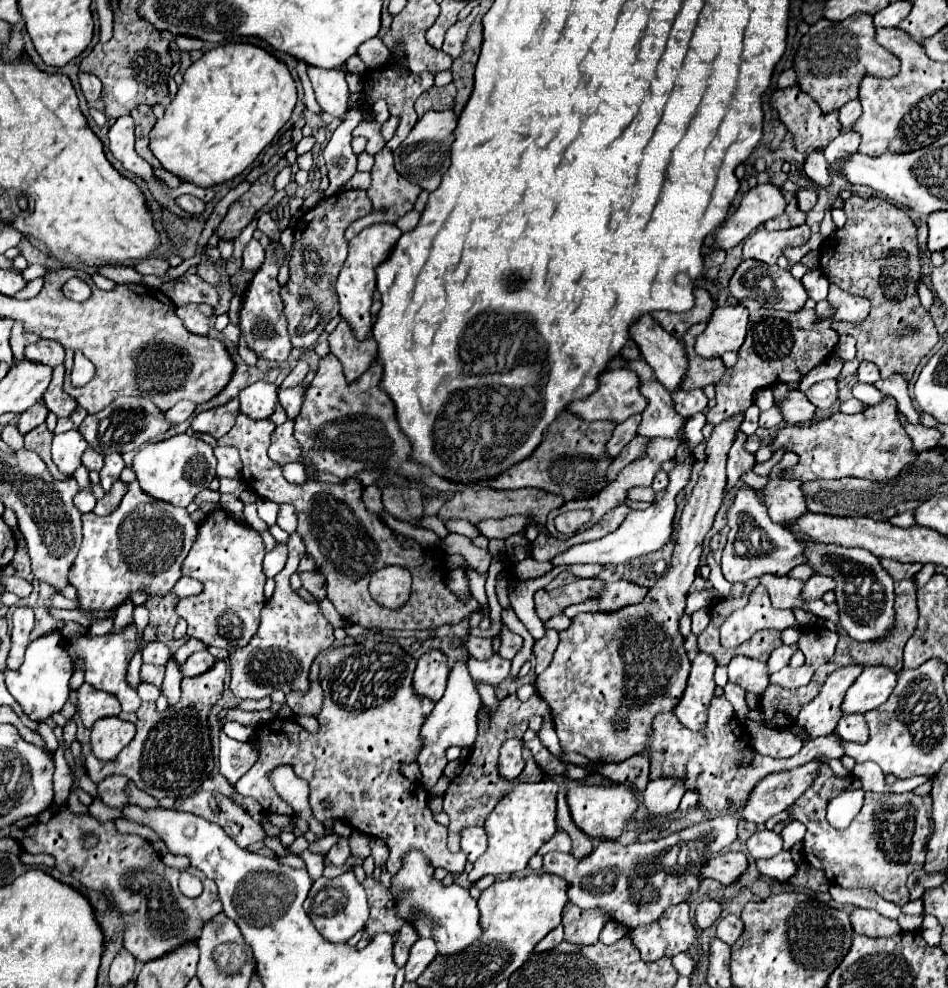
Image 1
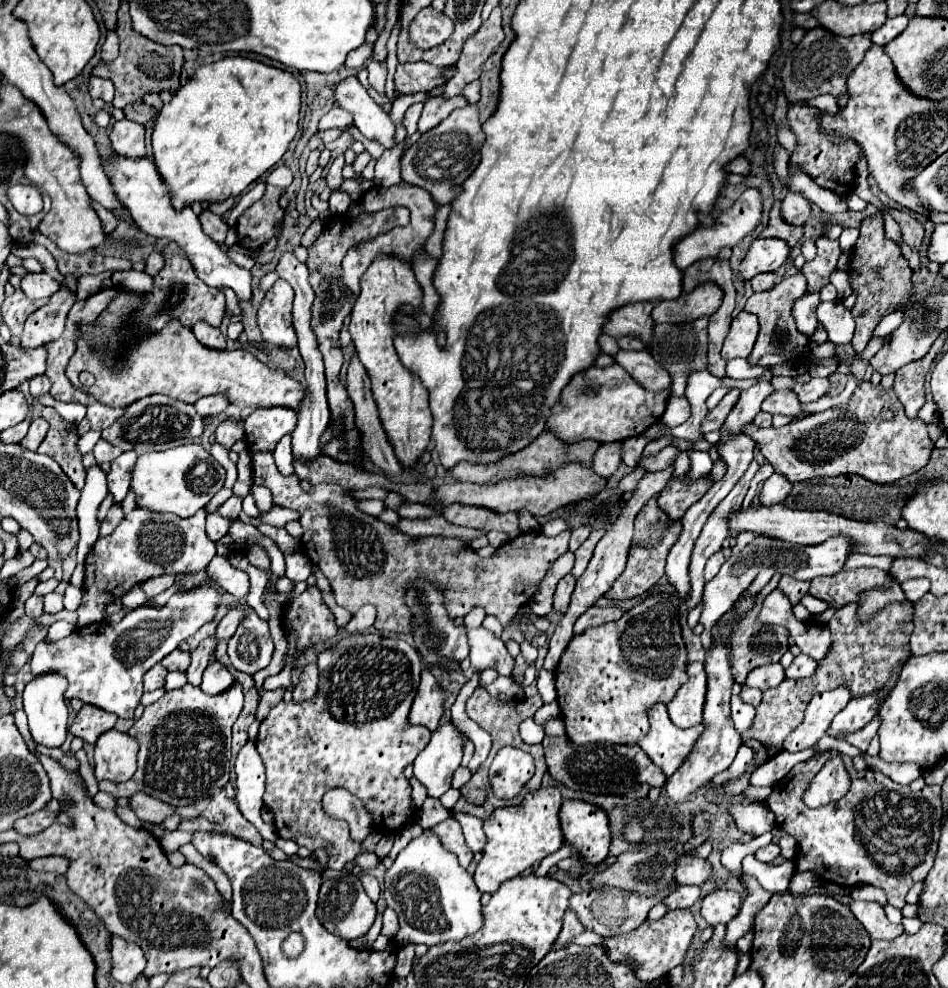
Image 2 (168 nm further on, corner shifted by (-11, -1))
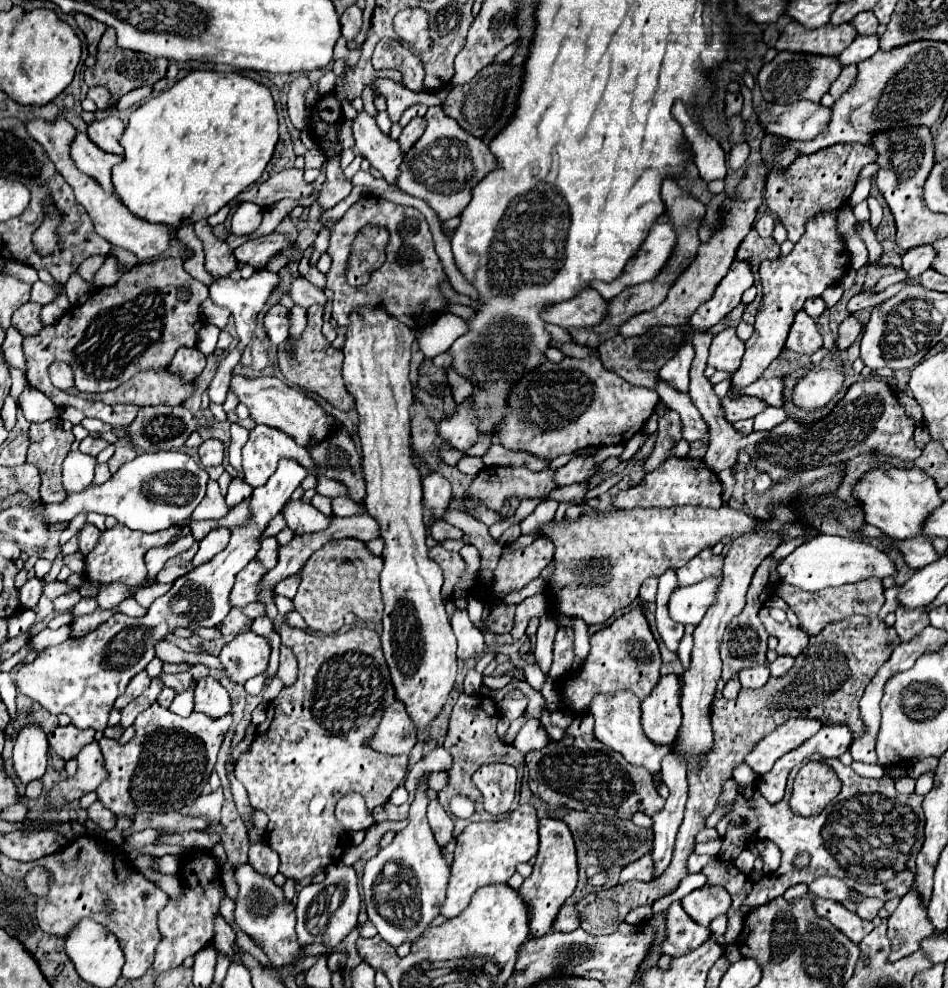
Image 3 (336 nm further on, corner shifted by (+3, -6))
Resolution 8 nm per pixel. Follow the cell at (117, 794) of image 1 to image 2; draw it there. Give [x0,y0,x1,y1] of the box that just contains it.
[129,793,173,823]

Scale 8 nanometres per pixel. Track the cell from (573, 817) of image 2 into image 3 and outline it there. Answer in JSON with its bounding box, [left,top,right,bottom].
[519,818,577,938]

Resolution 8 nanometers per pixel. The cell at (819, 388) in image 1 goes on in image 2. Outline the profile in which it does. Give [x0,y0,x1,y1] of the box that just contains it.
[795,377,831,403]

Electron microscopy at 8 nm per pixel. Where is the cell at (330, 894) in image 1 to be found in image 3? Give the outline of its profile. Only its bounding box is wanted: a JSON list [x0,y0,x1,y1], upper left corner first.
[297,860,361,948]

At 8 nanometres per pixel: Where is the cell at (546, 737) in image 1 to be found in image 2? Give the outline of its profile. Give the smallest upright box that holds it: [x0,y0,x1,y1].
[537,669,557,703]

